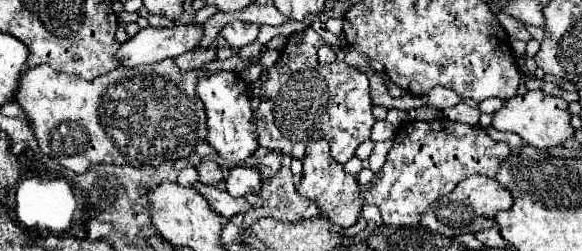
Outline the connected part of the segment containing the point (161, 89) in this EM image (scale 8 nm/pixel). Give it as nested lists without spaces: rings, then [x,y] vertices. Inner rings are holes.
[[[236,54],[224,62],[220,60],[212,60],[212,62],[206,62],[202,68],[198,70],[178,70],[178,64],[172,60],[172,58],[166,58],[158,64],[146,64],[146,66],[134,66],[134,68],[126,68],[126,66],[118,66],[116,70],[112,70],[110,74],[102,74],[94,80],[82,80],[78,76],[70,76],[70,74],[64,74],[64,72],[54,72],[50,66],[36,66],[36,68],[28,68],[24,70],[24,76],[22,76],[22,86],[16,94],[16,102],[26,110],[30,122],[32,122],[32,128],[34,128],[34,134],[36,134],[36,140],[40,144],[40,150],[42,154],[48,154],[52,158],[56,158],[56,162],[76,174],[82,174],[86,172],[90,166],[94,164],[118,164],[118,166],[158,166],[158,164],[164,164],[164,162],[174,162],[174,160],[182,160],[182,158],[188,158],[194,154],[194,146],[200,142],[200,140],[206,140],[206,134],[208,134],[208,128],[206,128],[206,108],[204,108],[204,102],[196,96],[196,84],[200,80],[200,76],[210,76],[214,72],[220,72],[220,70],[238,70],[238,66],[246,66]]]

